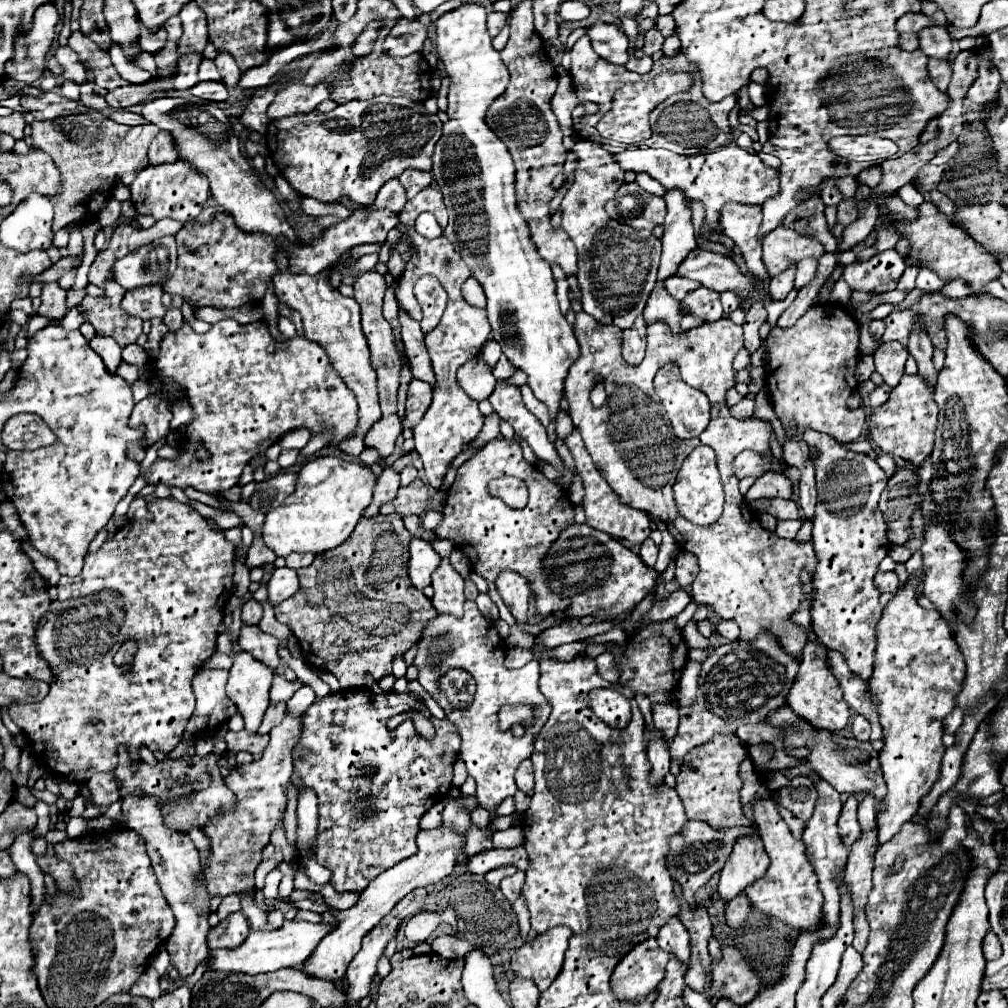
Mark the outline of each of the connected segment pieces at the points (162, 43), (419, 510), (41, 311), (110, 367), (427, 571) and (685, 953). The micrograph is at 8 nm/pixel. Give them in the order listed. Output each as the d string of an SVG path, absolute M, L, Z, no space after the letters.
M142 27L142 43L140 43L142 51L156 55L158 51L162 51L166 47L166 31L156 31L154 35L150 35L144 27Z
M414 479L408 487L400 487L398 495L380 507L380 513L382 515L390 515L390 513L422 515L426 513L426 503L428 503L428 487L422 483L422 479Z
M46 283L42 289L42 305L38 307L38 315L60 321L64 319L66 311L66 291L58 283Z
M100 335L98 337L94 337L92 341L90 341L90 347L102 357L102 361L104 361L104 365L106 365L106 371L110 371L110 373L116 373L116 369L118 369L118 365L122 363L122 357L120 357L120 347L118 347L118 343L114 343L114 339L102 339Z
M412 539L408 551L408 577L416 589L424 589L430 585L430 577L440 563L440 555L424 539Z
M678 917L670 919L670 925L662 927L662 931L658 935L658 945L666 953L672 953L686 967L690 965L690 935Z

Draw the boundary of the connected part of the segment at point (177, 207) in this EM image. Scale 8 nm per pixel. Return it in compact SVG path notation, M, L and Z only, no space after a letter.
M176 161L172 165L152 165L146 171L140 171L130 185L132 203L140 215L152 215L154 219L178 219L190 221L198 217L204 207L204 199L210 197L210 187L206 175L202 175L196 167L184 161Z

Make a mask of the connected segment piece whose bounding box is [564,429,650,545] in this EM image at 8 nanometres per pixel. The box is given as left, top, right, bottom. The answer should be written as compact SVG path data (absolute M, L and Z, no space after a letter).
M574 429L574 433L568 435L564 441L574 455L580 477L584 479L584 489L586 489L584 511L586 511L586 517L588 517L588 525L598 529L598 531L608 533L614 539L628 539L630 543L642 545L642 541L650 537L650 517L644 511L634 511L632 507L622 507L622 503L618 503L618 495L614 495L614 491L608 487L608 483L602 479L602 475L598 475L598 469L594 467L590 455L588 455L584 443L582 443L582 437L580 437L578 429Z

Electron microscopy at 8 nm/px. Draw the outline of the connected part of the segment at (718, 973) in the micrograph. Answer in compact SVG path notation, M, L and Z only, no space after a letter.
M724 947L718 959L712 959L708 999L730 999L738 1007L754 1001L762 987L762 977L754 973L736 947Z

